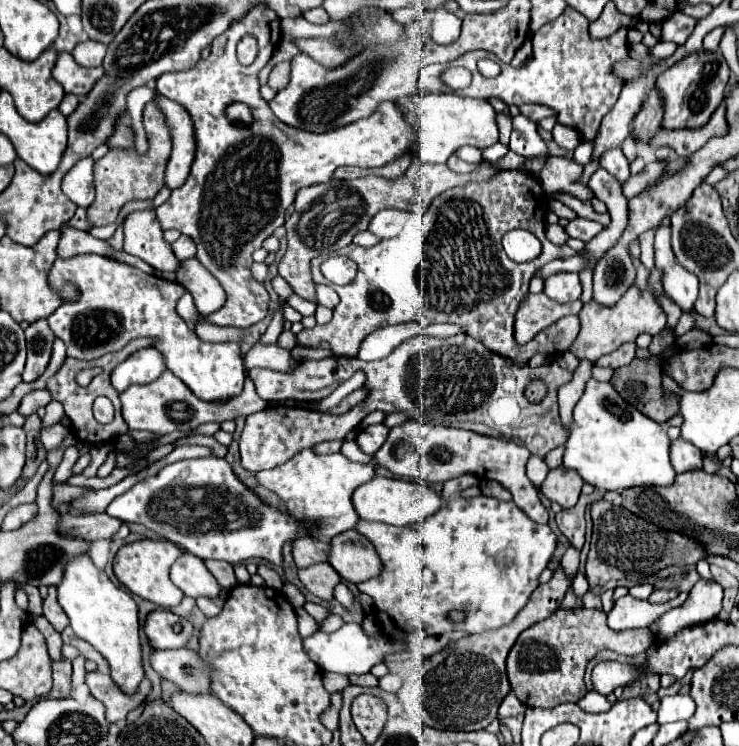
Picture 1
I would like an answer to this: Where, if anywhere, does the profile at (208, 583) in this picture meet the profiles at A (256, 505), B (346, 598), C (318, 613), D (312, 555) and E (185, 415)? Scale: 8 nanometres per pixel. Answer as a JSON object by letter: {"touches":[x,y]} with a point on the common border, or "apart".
{"A":{"touches":[194,554]},"B":"apart","C":"apart","D":"apart","E":"apart"}

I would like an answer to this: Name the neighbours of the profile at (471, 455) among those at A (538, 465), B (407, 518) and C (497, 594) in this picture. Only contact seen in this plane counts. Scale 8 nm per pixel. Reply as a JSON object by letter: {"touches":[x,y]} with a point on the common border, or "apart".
{"A":{"touches":[525,468]},"B":{"touches":[421,483]},"C":{"touches":[526,514]}}

